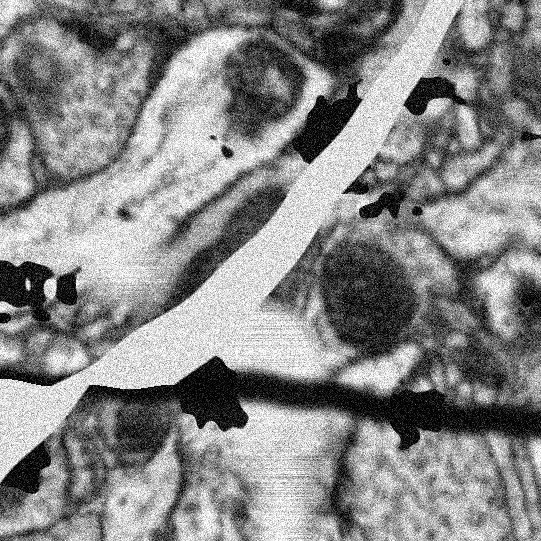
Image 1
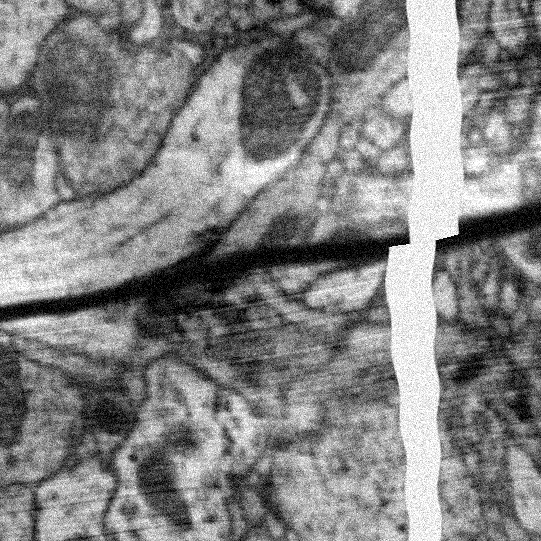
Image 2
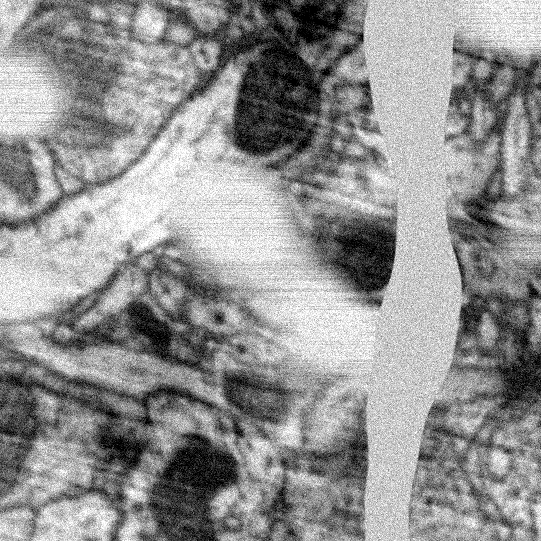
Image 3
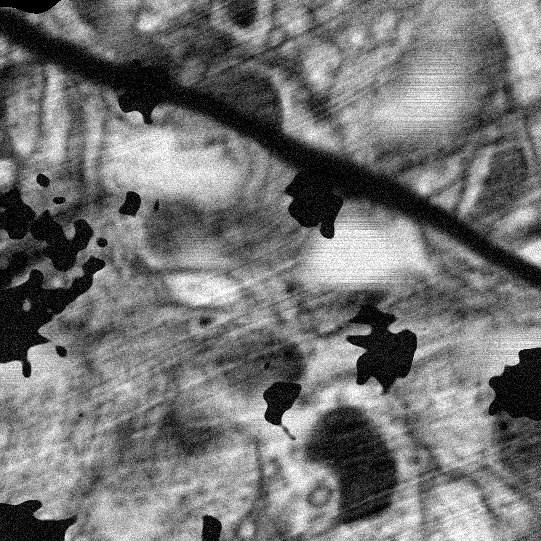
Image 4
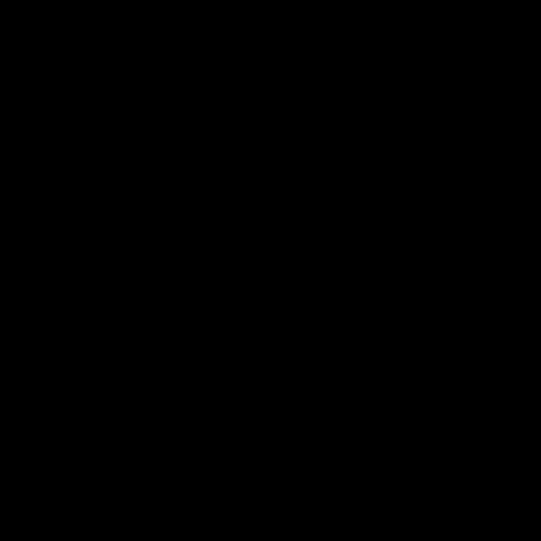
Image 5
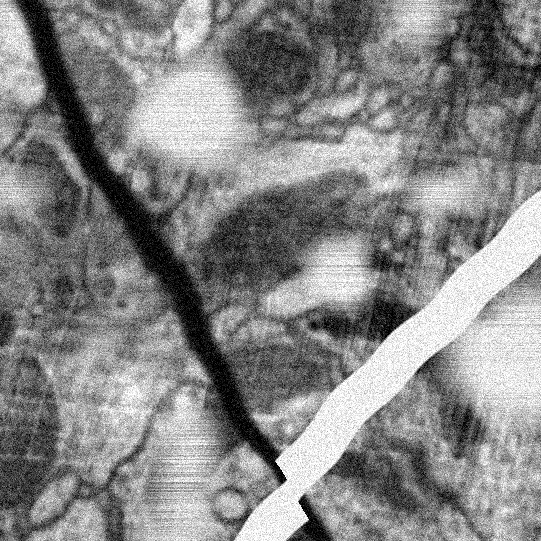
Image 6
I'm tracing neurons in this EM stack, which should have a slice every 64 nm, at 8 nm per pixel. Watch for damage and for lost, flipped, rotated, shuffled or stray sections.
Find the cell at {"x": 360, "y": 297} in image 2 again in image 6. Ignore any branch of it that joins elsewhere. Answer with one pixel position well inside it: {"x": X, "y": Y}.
{"x": 305, "y": 290}

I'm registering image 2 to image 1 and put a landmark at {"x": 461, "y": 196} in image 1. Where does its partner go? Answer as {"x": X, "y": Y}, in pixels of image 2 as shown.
{"x": 486, "y": 181}

